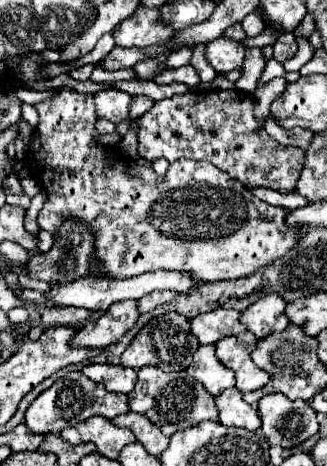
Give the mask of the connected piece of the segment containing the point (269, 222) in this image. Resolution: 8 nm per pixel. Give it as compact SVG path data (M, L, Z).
M62 88L52 100L36 104L36 110L40 114L40 124L34 132L32 146L26 152L26 166L48 192L38 216L40 228L54 234L64 218L84 220L96 236L96 256L110 278L132 278L154 270L190 272L200 282L244 278L286 256L300 242L300 228L286 224L286 208L262 202L244 184L210 166L210 162L172 162L166 172L166 184L162 186L128 178L124 154L118 154L116 158L116 154L106 154L106 150L92 144L92 138L96 136L96 106L94 96L88 92Z

